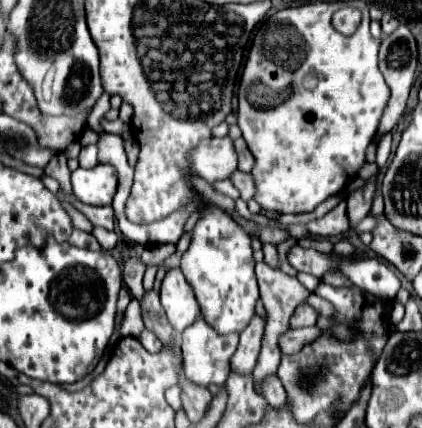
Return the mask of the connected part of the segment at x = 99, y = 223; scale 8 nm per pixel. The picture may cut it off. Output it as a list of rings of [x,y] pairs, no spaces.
[[[60,191],[60,197],[62,199],[66,199],[66,201],[70,201],[80,213],[84,213],[90,221],[92,221],[92,225],[94,227],[104,227],[104,229],[108,229],[108,231],[113,231],[115,228],[115,216],[112,206],[91,206],[86,205],[84,203],[76,203],[76,199],[72,197],[72,199],[68,199],[66,195],[62,195],[62,191]]]

